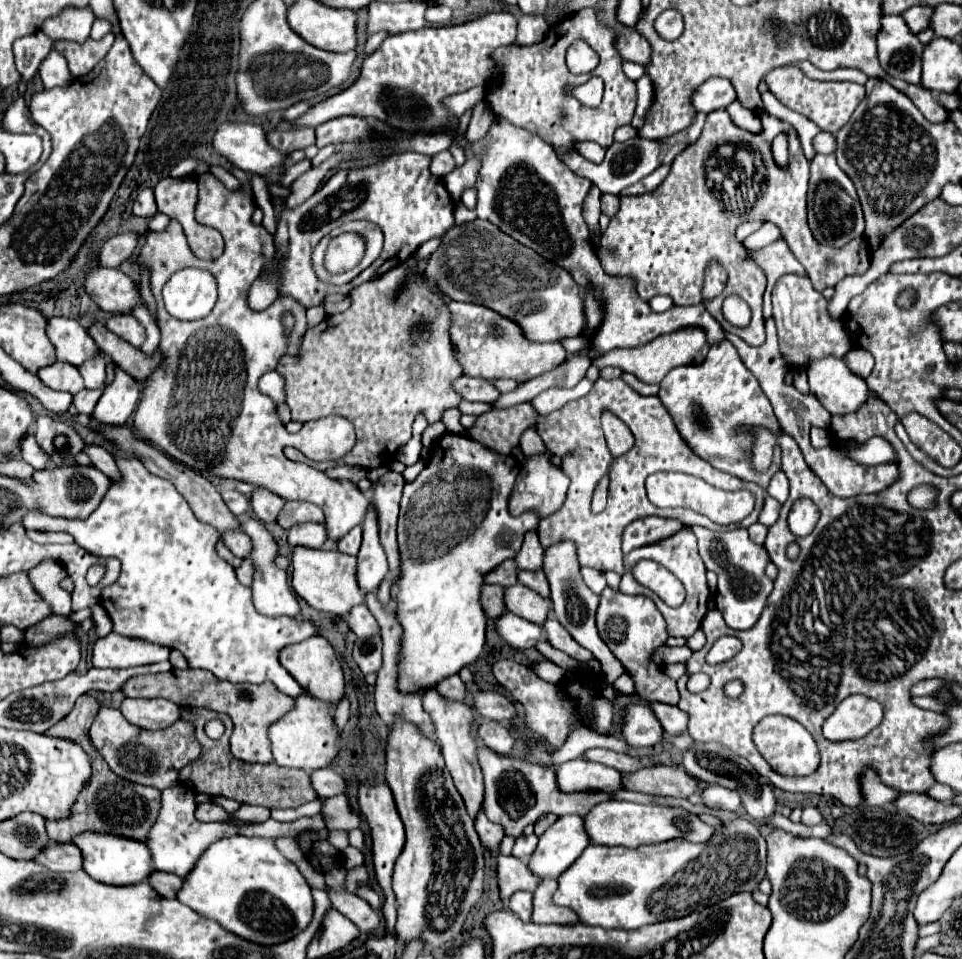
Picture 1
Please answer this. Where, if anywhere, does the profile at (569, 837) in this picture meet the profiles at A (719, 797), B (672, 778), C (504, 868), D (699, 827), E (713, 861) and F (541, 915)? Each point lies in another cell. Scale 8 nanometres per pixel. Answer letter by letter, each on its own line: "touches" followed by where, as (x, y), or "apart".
A: apart
B: apart
C: touches (532, 871)
D: touches (586, 831)
E: touches (573, 862)
F: touches (550, 877)

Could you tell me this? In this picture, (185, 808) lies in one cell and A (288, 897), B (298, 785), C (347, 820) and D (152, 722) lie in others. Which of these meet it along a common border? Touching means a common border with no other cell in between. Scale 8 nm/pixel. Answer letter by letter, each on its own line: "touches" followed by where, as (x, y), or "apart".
A: touches (223, 838)
B: touches (189, 786)
C: touches (324, 820)
D: apart

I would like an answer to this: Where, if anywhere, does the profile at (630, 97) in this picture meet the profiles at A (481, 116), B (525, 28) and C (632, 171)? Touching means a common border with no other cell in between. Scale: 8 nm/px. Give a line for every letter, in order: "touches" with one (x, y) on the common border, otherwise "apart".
A: touches (490, 107)
B: touches (533, 44)
C: touches (563, 147)

